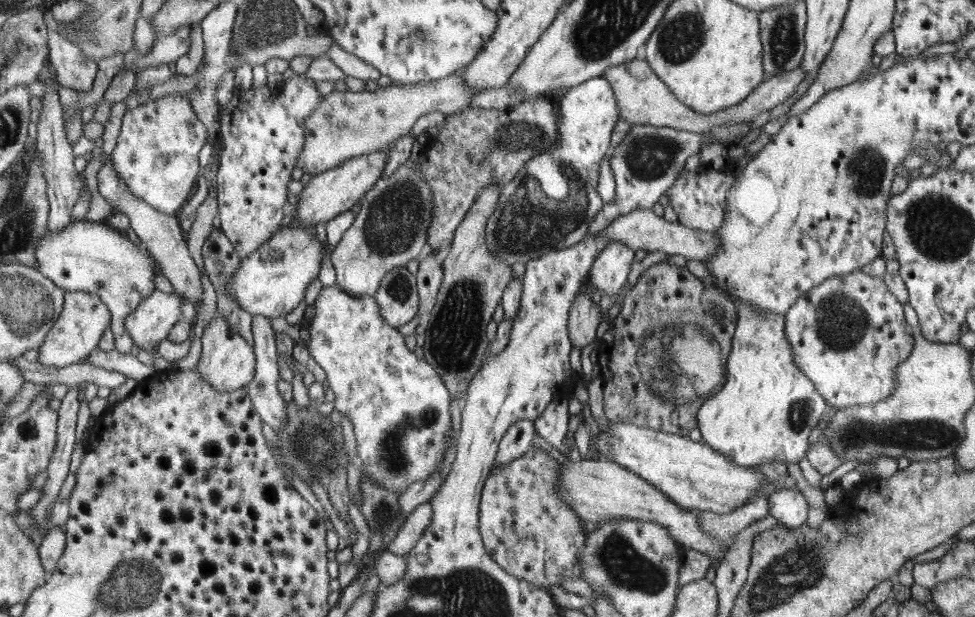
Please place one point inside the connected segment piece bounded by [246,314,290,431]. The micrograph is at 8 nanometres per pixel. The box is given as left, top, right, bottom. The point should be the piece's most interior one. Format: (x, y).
(263, 390)

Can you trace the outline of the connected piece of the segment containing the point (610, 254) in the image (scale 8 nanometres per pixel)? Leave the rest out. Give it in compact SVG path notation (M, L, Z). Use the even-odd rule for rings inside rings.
M614 242L602 250L589 273L588 284L594 292L600 292L602 297L618 295L626 286L634 262L633 247L624 242Z

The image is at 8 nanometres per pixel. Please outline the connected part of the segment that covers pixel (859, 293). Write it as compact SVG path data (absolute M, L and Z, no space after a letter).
M862 270L828 277L819 286L808 290L784 315L794 364L806 378L814 382L815 390L829 406L837 409L869 406L889 398L896 386L896 366L912 352L914 339L905 330L907 322L903 305L890 292L880 277L868 276Z

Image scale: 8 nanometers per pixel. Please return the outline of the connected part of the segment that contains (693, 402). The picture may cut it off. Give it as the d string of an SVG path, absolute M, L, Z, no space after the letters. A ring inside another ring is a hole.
M658 263L644 272L626 293L623 308L597 347L606 418L687 436L698 426L701 407L725 386L726 366L737 326L736 310L720 290L714 289L707 280L692 275L685 266ZM715 305L727 312L719 321L712 313Z

